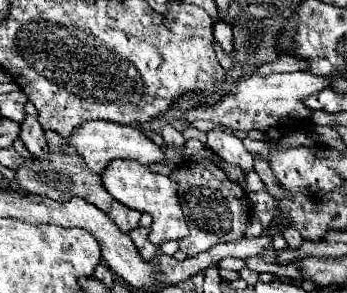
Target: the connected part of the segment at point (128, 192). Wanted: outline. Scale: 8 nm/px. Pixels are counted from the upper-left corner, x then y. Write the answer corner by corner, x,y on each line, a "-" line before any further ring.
114,159
112,163
108,163
108,167
102,171
102,185
104,189
118,199
120,203
124,203
126,207
132,207
136,211
142,213
150,213
154,223
150,227
150,235
148,239
154,245
160,245
164,241
170,239
182,239
188,235
188,227
180,209
180,201
178,201
178,185
174,181
170,181
166,175
160,173
152,173
146,165
140,165
136,161
130,159

